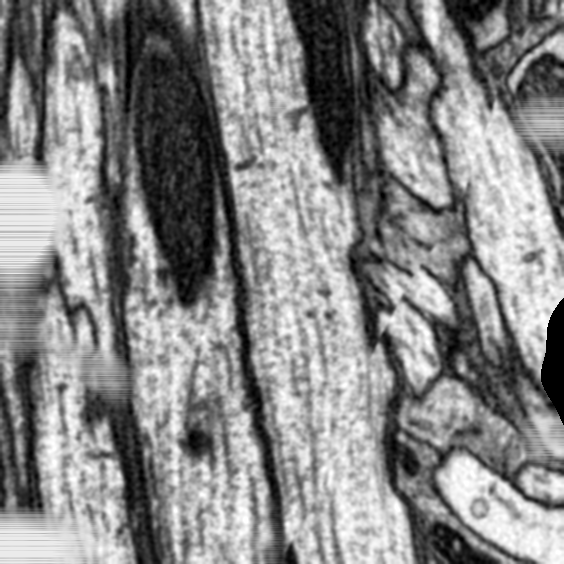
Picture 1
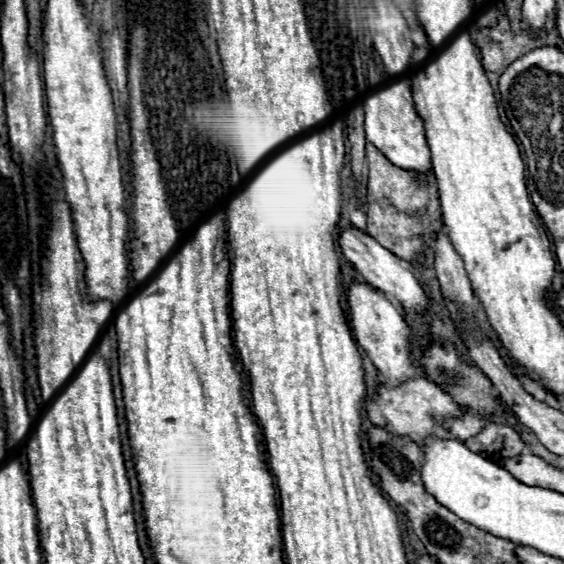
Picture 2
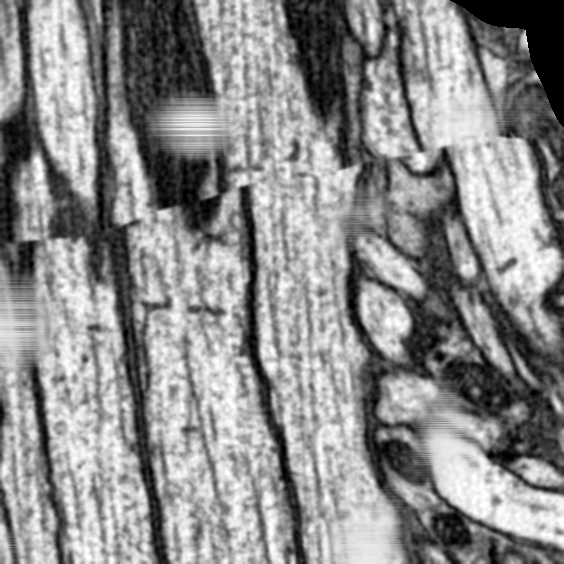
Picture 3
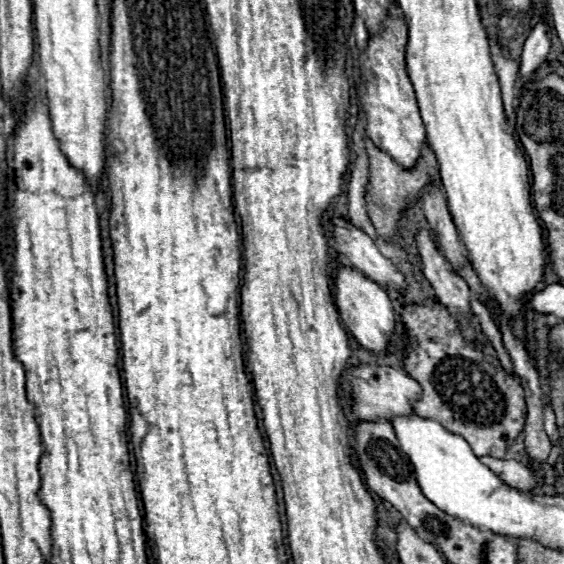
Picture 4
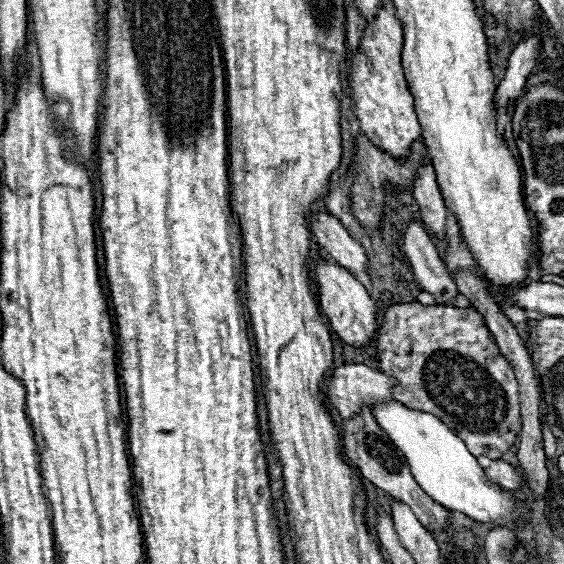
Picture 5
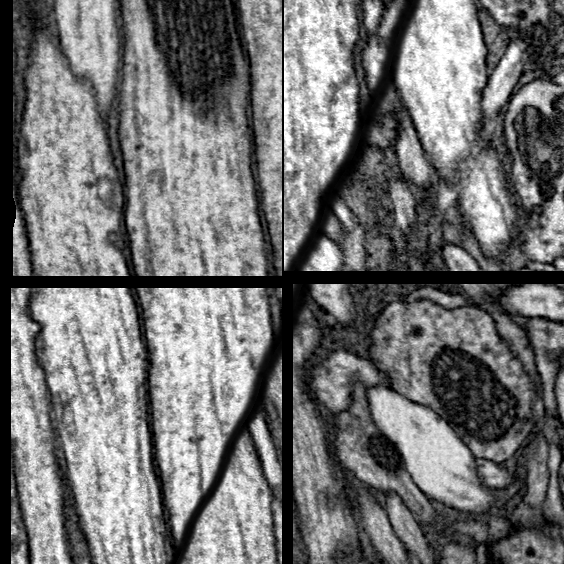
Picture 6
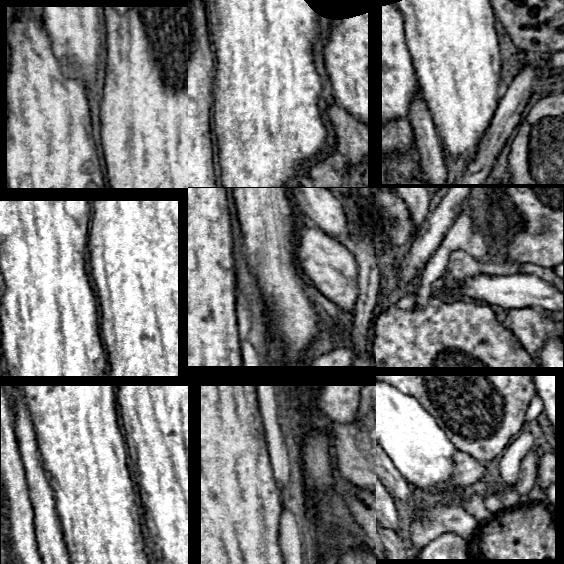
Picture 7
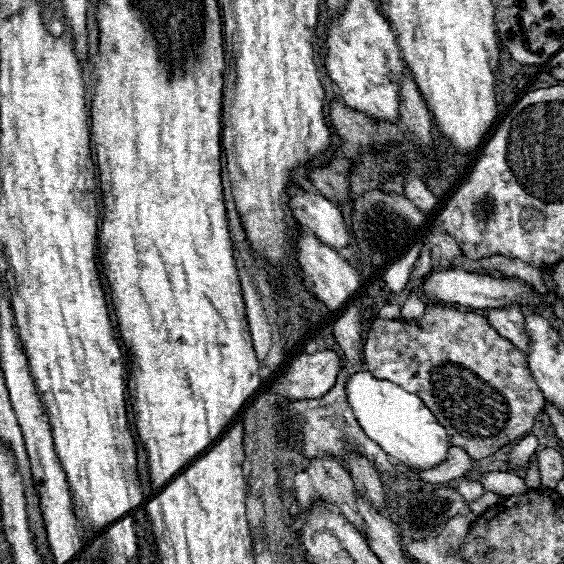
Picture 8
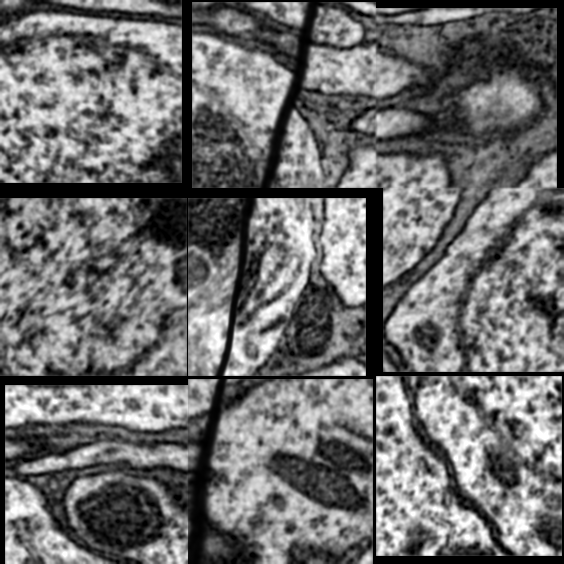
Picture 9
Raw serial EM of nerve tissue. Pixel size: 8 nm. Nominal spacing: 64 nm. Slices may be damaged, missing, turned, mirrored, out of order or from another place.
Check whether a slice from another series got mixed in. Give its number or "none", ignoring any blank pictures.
9

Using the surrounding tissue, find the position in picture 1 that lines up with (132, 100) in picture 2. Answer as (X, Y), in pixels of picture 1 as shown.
(122, 102)

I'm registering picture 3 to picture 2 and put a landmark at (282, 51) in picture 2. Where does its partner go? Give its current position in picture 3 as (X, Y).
(262, 43)

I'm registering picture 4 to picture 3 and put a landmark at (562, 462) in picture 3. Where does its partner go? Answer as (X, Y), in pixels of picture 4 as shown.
(551, 464)

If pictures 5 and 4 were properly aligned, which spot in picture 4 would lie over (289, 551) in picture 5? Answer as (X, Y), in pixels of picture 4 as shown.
(288, 553)

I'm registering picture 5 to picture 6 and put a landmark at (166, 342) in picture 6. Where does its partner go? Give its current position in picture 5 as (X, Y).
(140, 332)

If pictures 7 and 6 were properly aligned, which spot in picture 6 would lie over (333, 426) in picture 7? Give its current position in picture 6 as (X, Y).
(316, 412)

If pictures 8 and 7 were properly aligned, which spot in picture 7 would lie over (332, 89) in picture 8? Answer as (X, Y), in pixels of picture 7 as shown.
(322, 79)

